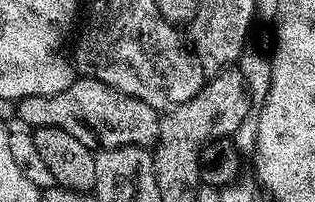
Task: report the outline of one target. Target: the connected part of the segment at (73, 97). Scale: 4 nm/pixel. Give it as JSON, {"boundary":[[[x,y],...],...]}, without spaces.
{"boundary":[[[90,76],[76,77],[74,84],[65,88],[65,92],[61,92],[55,98],[45,96],[20,98],[17,106],[24,127],[68,130],[77,140],[88,144],[94,143],[95,134],[99,134],[98,145],[103,148],[113,146],[147,148],[159,137],[160,111]]]}

